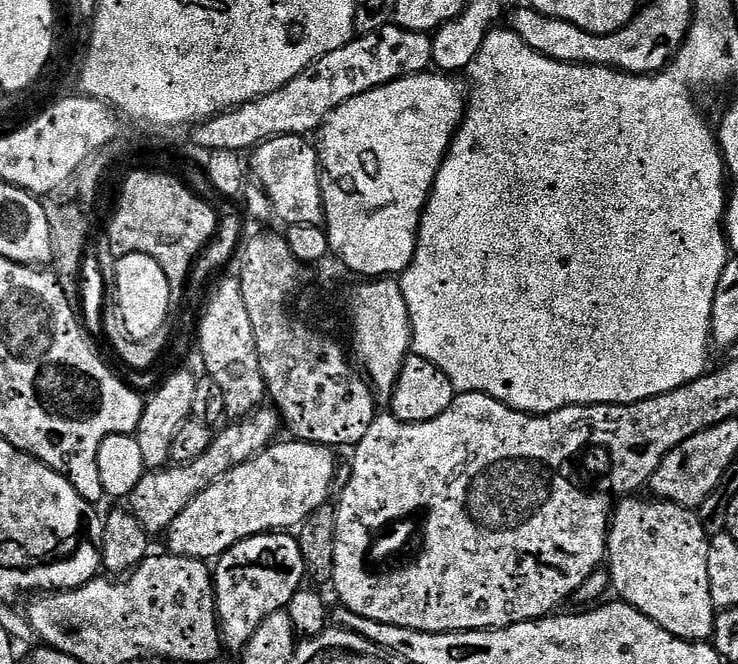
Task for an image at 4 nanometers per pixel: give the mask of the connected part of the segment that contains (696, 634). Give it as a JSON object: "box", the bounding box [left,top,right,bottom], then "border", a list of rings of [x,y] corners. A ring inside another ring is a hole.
{"box":[606,498,718,641],"border":[[[624,498],[615,505],[608,529],[606,571],[611,587],[623,603],[634,606],[646,618],[658,622],[662,630],[670,630],[683,640],[707,641],[712,635],[718,609],[710,598],[710,570],[706,570],[710,532],[691,508],[667,502],[647,504],[640,498]]]}

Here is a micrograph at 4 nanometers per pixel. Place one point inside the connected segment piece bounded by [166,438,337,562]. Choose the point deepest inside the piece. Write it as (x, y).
(279, 489)

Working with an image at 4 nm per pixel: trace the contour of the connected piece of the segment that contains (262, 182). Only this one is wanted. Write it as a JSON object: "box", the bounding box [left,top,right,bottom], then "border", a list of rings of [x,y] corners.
{"box":[250,136,324,226],"border":[[[279,136],[273,140],[262,142],[250,152],[250,172],[256,175],[255,183],[265,192],[268,200],[272,203],[272,216],[280,219],[284,226],[293,224],[294,226],[314,226],[315,224],[323,225],[324,223],[324,199],[322,198],[322,186],[320,185],[320,154],[315,143],[307,144],[309,141],[302,136]]]}

